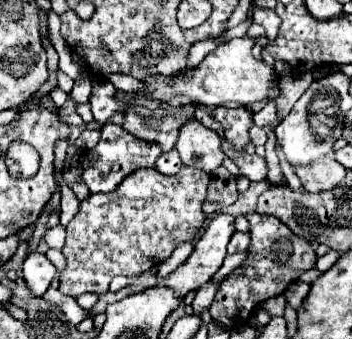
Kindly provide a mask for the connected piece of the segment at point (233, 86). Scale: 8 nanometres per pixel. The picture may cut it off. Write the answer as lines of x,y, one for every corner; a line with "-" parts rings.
251,37
231,39
231,41
223,43
223,45
219,45
211,55
207,55
197,69
193,69
193,71
181,71
177,77
185,77
185,81
177,81
177,83
173,83
173,85
167,85
167,83
165,83
167,77
159,77
159,75
157,75
157,77
149,77
147,83
149,83
149,87
153,89
149,95
159,97
159,99
169,99
169,97
173,97
173,95
177,95
177,93
185,93
185,95
189,95
195,103
213,105
213,107
223,105
223,103
227,103
227,101
233,101
233,103
237,103
237,105
249,105
249,103
255,103
255,101
275,99
275,97
279,97
277,73
275,73
275,69
269,67
265,61
259,61
259,59
253,57
253,53
251,53
253,45
255,45
255,41
253,41

